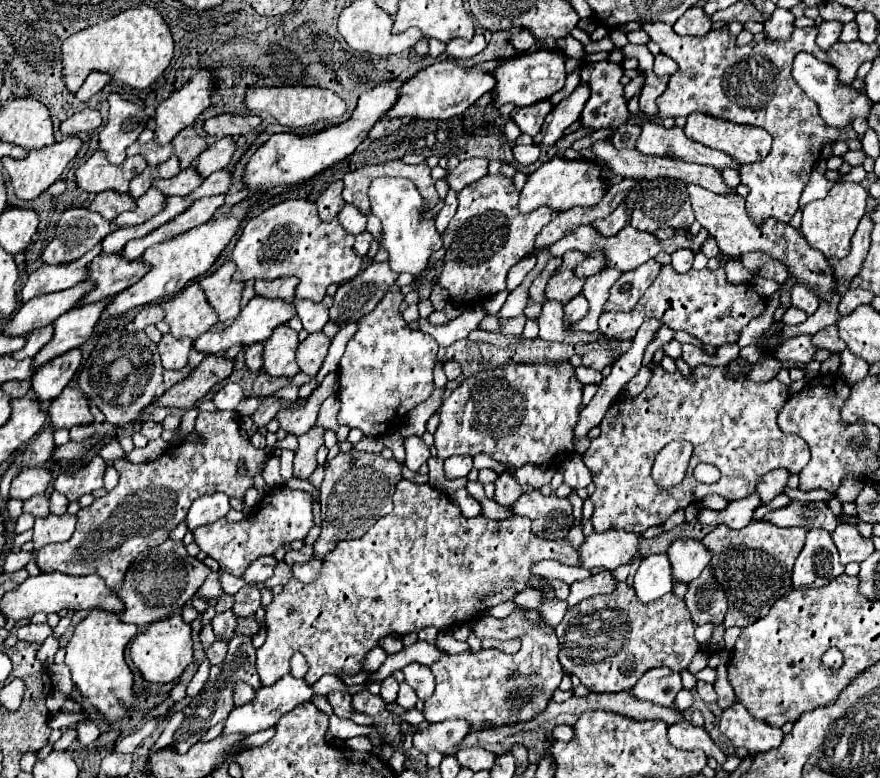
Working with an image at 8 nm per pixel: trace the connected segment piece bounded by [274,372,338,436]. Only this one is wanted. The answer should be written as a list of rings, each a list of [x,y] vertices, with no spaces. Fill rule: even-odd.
[[[330,372],[310,396],[302,398],[300,406],[296,406],[294,402],[292,404],[280,404],[280,410],[274,418],[278,420],[280,428],[284,428],[290,434],[300,436],[300,434],[308,432],[314,426],[322,402],[328,396],[336,394],[336,390],[338,390],[338,374]]]

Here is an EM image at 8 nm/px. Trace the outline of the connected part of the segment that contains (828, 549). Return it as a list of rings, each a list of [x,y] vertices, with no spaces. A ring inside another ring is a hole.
[[[810,530],[792,570],[792,588],[818,588],[844,572],[838,550],[826,530]]]

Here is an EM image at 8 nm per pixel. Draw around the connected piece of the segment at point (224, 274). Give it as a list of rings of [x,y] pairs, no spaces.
[[[224,262],[214,274],[208,274],[198,282],[206,292],[208,302],[216,308],[222,322],[236,318],[240,312],[240,296],[244,284],[232,280],[234,270],[236,270],[234,262]]]

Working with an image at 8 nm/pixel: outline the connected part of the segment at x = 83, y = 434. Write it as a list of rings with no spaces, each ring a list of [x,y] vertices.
[[[80,424],[80,426],[74,426],[74,428],[70,430],[72,440],[84,440],[84,438],[90,438],[90,436],[96,432],[94,426],[96,426],[96,424]]]

